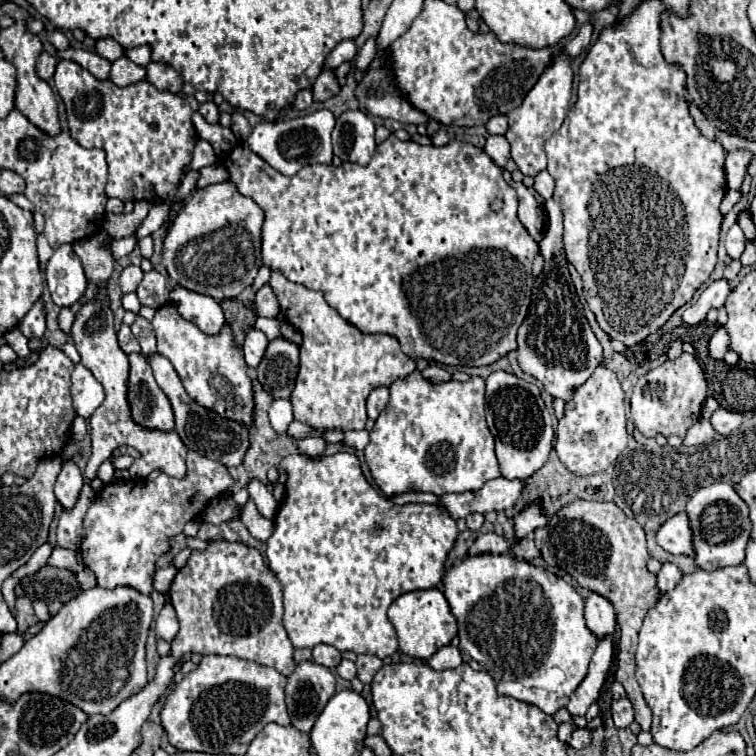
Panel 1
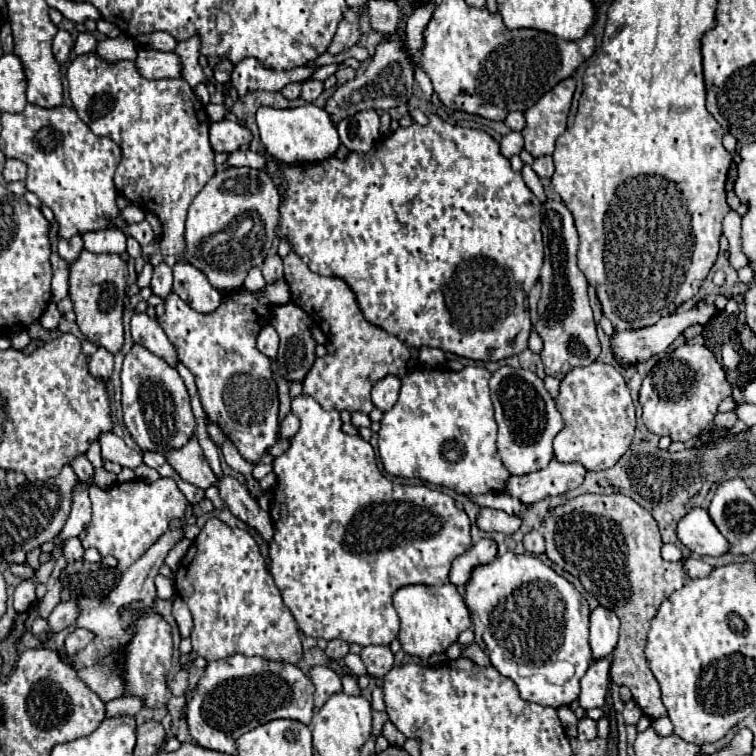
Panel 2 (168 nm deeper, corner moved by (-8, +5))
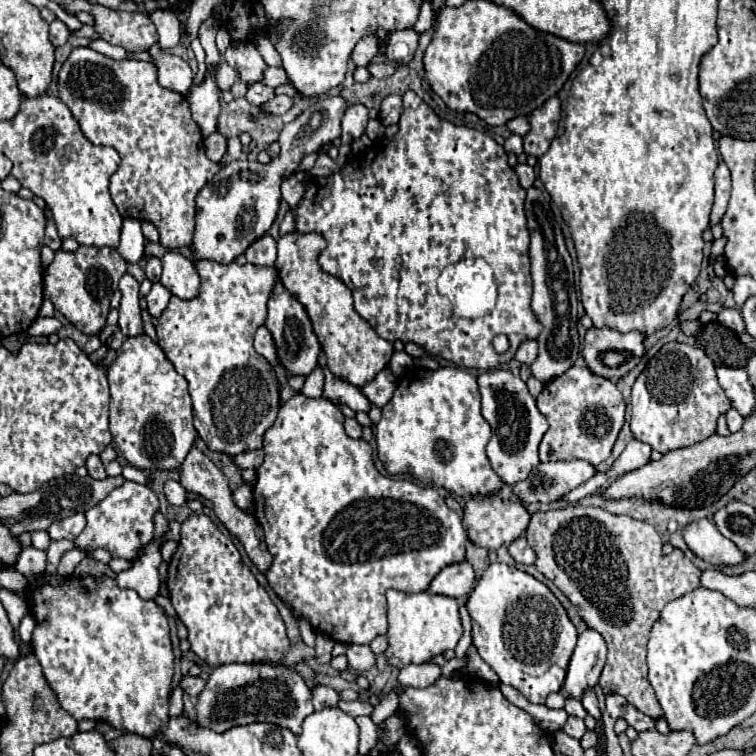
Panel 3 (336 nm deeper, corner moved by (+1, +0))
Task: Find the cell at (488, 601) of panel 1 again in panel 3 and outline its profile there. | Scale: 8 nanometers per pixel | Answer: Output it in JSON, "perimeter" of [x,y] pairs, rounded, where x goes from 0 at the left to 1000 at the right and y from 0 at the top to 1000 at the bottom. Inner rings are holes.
{"perimeter":[[[656,743],[638,759],[616,802],[624,815],[627,854],[664,905],[683,910],[706,931],[720,931],[728,915],[743,910],[765,839],[728,778],[683,749]]]}

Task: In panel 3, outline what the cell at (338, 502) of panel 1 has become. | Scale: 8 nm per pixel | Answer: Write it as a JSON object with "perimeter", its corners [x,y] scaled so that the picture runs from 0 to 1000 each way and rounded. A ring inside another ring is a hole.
{"perimeter":[[[392,519],[368,545],[368,553],[349,574],[349,611],[339,622],[339,640],[336,640],[336,683],[349,698],[354,728],[362,738],[360,751],[352,757],[352,765],[360,780],[376,791],[389,807],[392,817],[405,817],[418,836],[434,839],[437,844],[458,852],[489,852],[497,841],[511,839],[511,780],[521,775],[542,775],[542,783],[561,783],[574,762],[603,743],[614,743],[616,738],[616,701],[611,696],[608,683],[587,667],[587,659],[574,646],[556,646],[542,635],[505,630],[492,608],[492,590],[484,582],[468,582],[455,571],[455,548],[450,540],[429,526],[407,526],[399,519]]]}

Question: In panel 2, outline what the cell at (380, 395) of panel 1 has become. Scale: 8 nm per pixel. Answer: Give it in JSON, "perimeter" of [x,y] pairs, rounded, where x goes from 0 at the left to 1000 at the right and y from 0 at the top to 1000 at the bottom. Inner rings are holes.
{"perimeter":[[[509,499],[509,501],[499,504],[491,517],[491,528],[493,528],[496,538],[507,546],[515,544],[525,533],[528,512],[530,512],[530,504],[525,499]]]}

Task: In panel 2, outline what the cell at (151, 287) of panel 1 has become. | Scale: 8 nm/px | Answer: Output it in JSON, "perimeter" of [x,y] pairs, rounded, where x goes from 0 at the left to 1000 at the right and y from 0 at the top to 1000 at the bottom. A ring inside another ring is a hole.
{"perimeter":[[[221,348],[208,351],[202,358],[202,369],[200,369],[200,388],[218,396],[226,388],[226,374],[229,374],[226,353]]]}

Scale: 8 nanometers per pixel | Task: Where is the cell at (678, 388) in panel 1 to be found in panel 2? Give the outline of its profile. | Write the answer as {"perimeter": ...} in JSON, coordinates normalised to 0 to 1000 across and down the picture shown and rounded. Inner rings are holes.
{"perimeter":[[[901,456],[882,475],[872,478],[851,501],[845,533],[851,538],[851,560],[872,578],[885,575],[890,583],[914,583],[925,578],[948,546],[948,536],[964,525],[970,512],[959,501],[959,491],[933,456]]]}

